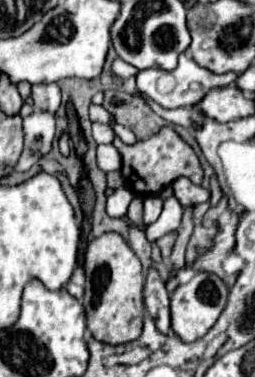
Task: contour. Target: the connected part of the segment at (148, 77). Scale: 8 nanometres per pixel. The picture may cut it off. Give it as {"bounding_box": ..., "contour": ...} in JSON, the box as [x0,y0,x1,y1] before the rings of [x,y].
{"bounding_box":[137,52,237,108],"contour":[[[185,52],[179,58],[179,64],[173,72],[165,72],[165,70],[157,70],[157,68],[149,68],[149,70],[141,70],[137,74],[137,90],[155,100],[157,104],[161,104],[163,108],[181,108],[181,106],[195,106],[211,88],[219,88],[219,86],[229,86],[233,84],[237,78],[237,74],[229,72],[229,74],[213,74],[211,70],[205,70],[201,66],[197,66],[193,62],[193,58]]]}

